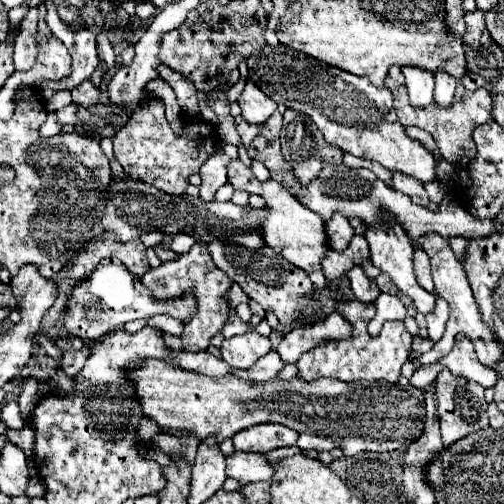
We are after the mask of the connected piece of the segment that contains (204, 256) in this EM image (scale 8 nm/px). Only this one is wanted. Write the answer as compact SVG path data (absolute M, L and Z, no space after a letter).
M196 241L188 253L180 253L176 259L164 261L160 267L146 271L140 277L140 283L152 293L152 299L156 301L176 301L182 299L186 293L194 295L198 311L188 323L184 323L184 331L180 335L182 351L206 351L210 337L220 333L228 321L230 305L226 293L234 281L214 265L208 245L202 241Z

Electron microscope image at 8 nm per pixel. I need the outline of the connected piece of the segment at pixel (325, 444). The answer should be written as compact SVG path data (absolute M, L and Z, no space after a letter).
M302 433L298 437L296 445L304 451L328 451L328 449L336 447L328 437L316 437L316 435L308 435L308 433Z

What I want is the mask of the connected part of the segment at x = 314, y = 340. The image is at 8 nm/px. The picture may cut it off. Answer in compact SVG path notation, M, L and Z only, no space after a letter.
M334 311L318 323L294 327L292 331L288 331L284 339L278 343L276 351L286 363L296 363L302 353L308 353L322 343L350 339L352 329L354 329L352 323L346 317L342 317L338 311Z

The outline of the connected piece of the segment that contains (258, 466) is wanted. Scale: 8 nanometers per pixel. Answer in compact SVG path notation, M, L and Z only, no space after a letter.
M234 453L226 459L226 475L240 481L240 485L252 481L268 481L274 475L274 467L264 455L246 455Z

